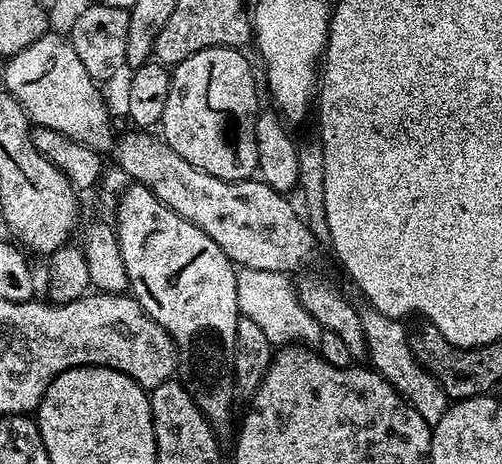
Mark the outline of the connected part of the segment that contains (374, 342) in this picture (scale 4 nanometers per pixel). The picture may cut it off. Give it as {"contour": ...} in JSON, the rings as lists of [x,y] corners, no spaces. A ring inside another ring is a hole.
{"contour":[[[372,308],[361,310],[361,323],[368,365],[382,378],[386,378],[397,389],[397,393],[419,411],[423,420],[431,424],[438,422],[445,411],[447,395],[441,385],[413,358],[409,347],[409,330],[401,327],[404,325],[399,324],[398,319],[383,316],[378,310]]]}

